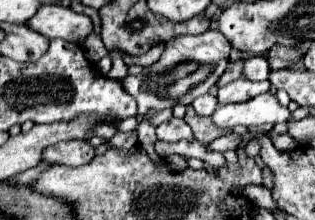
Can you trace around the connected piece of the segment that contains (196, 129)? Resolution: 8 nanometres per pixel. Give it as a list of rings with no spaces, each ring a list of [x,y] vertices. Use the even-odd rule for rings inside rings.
[[[186,106],[186,122],[190,124],[194,136],[196,136],[200,142],[204,142],[204,144],[210,144],[210,142],[214,140],[214,136],[232,133],[231,129],[222,129],[212,126],[210,117],[196,116],[190,106]]]

